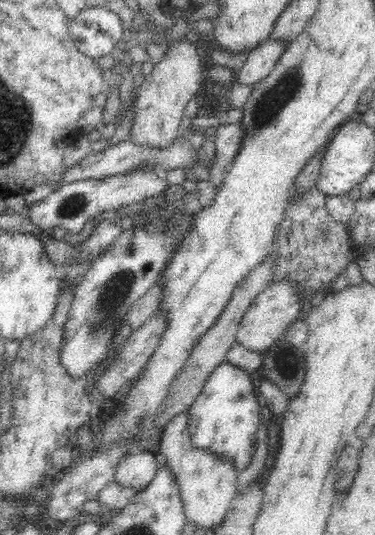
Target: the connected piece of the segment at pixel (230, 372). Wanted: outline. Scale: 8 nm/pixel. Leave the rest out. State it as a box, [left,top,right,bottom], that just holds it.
[188,361,261,472]

